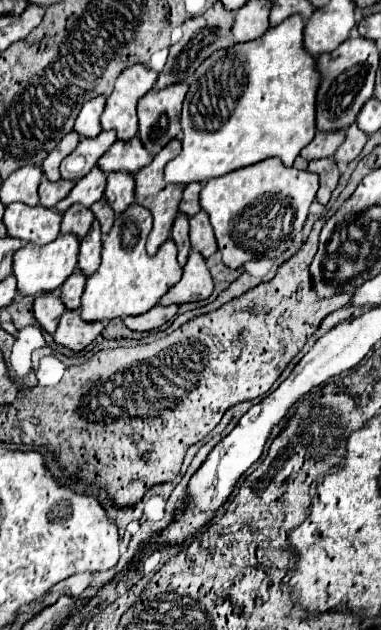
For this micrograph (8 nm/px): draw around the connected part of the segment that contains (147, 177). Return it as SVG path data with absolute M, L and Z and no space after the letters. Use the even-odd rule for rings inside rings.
M173 138L155 158L149 166L141 168L137 174L135 174L135 202L139 202L141 206L147 206L153 214L153 230L149 234L149 240L147 240L147 252L149 254L155 254L157 248L169 238L171 234L171 226L179 214L179 202L183 198L183 186L175 186L175 184L169 184L165 182L165 176L163 176L163 168L169 160L173 160L177 154L181 152L181 142L177 138Z

